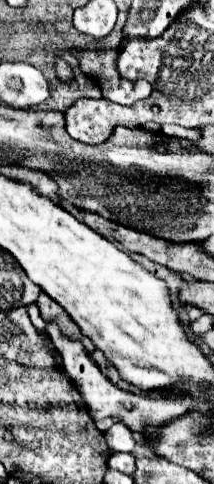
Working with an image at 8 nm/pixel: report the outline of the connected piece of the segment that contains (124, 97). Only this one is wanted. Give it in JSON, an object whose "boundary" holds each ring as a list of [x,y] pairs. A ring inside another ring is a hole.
{"boundary":[[[84,51],[76,53],[80,57],[80,67],[84,73],[98,79],[102,87],[102,97],[120,105],[132,105],[138,99],[144,99],[150,95],[152,85],[148,81],[136,81],[130,83],[126,79],[120,79],[116,71],[116,55],[114,51]]]}

